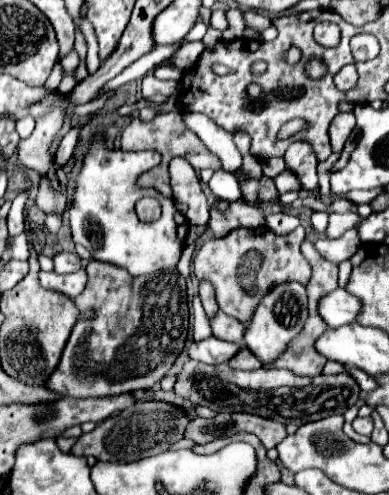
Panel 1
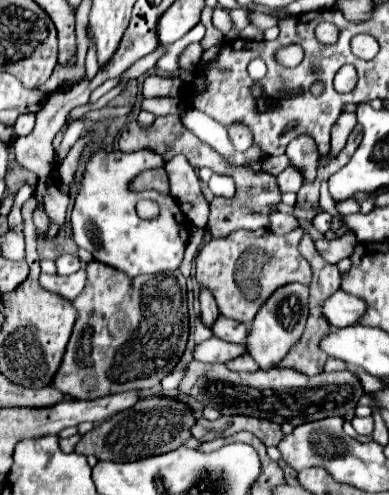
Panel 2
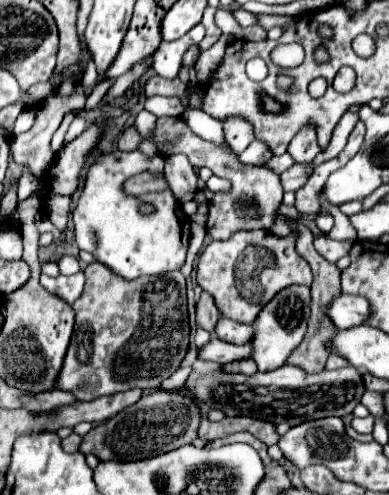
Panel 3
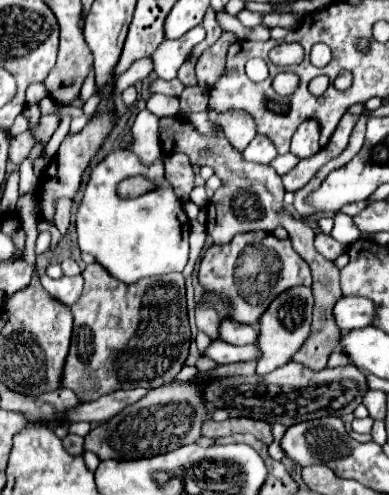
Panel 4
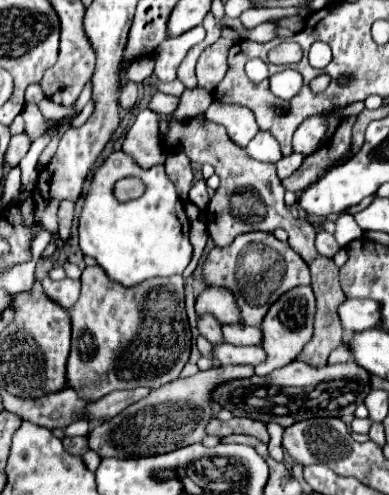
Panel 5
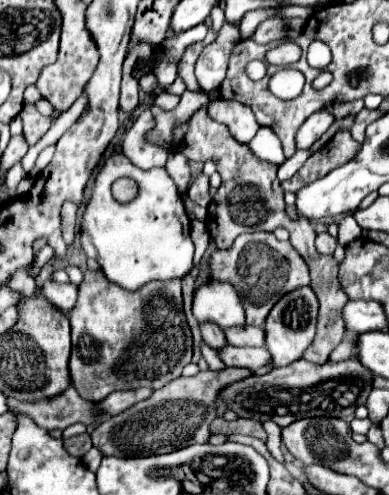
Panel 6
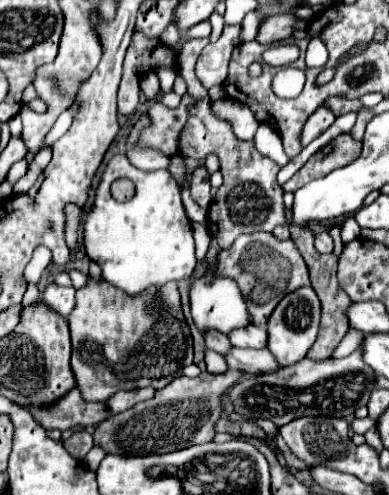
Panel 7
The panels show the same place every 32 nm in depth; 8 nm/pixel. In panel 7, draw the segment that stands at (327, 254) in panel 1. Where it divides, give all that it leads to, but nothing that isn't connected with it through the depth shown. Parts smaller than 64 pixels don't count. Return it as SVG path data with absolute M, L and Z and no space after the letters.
M320 232L316 234L316 250L318 252L332 252L334 250L334 242L332 242L332 236L328 232Z

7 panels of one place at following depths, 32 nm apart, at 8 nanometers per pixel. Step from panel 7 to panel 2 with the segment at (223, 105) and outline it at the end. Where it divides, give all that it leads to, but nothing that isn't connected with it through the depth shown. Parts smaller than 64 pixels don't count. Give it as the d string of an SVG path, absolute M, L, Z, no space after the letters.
M238 124L236 128L228 128L228 134L238 152L246 152L252 146L252 134L248 132L248 128L240 128Z

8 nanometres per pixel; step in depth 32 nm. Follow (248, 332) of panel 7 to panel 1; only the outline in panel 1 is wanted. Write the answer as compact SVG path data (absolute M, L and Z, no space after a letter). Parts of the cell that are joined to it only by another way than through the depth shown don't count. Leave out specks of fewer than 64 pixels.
M218 310L218 312L210 318L210 326L212 326L212 334L214 334L216 338L242 344L246 324L242 324L240 320L236 320L236 318L224 314L222 310Z

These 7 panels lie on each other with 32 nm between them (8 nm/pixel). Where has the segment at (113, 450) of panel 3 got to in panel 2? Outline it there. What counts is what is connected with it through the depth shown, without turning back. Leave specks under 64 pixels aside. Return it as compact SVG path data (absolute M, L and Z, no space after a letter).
M146 398L138 400L132 408L118 412L116 416L104 420L94 430L84 434L76 444L74 452L84 456L92 454L98 460L134 462L146 456L156 456L178 448L184 440L190 438L188 428L192 428L194 422L196 418L192 416L192 410L182 402L170 398Z

